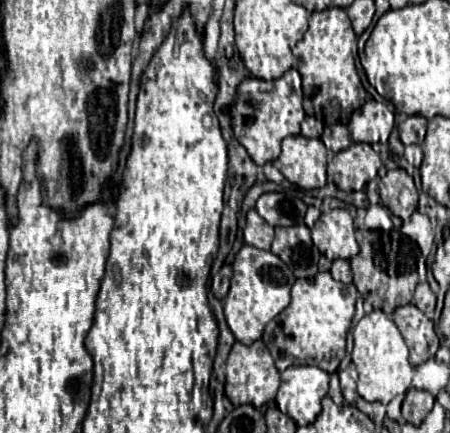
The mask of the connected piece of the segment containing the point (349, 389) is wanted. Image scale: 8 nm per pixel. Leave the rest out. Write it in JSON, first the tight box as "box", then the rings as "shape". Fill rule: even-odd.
{"box":[339,365,357,403],"shape":[[[349,365],[347,369],[339,371],[339,379],[341,379],[341,391],[345,401],[355,403],[357,399],[357,371],[353,365]]]}

